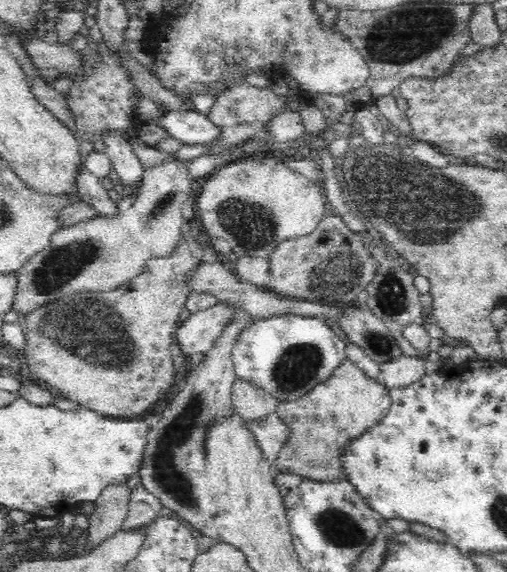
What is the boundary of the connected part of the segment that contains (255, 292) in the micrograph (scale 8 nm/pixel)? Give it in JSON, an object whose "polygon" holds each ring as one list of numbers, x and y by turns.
{"polygon":[[219,260,212,264,198,264,193,272,190,272,189,280,186,284,190,286,190,292,206,292,213,294,219,302,226,300,235,300,241,304,241,308,245,308,246,312,251,315,253,320,280,316,280,314,298,314,298,316,317,317,325,319,329,323,338,319,338,306,330,308,330,306,320,306,318,302,306,302,306,300,296,300,288,297,281,297,276,293,270,293,262,290,257,285,252,285,246,281,242,281,232,267,226,263,221,263]]}

